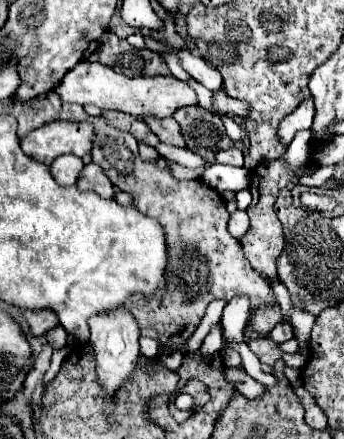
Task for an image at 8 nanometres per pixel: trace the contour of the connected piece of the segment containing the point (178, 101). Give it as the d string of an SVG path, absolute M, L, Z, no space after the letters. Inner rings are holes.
M78 62L72 70L66 72L62 82L54 88L54 92L66 100L76 104L94 104L102 110L118 110L130 114L134 118L166 118L172 116L178 108L198 104L196 92L190 84L174 78L174 76L150 76L150 78L128 78L124 74L114 72L112 68L98 62Z

